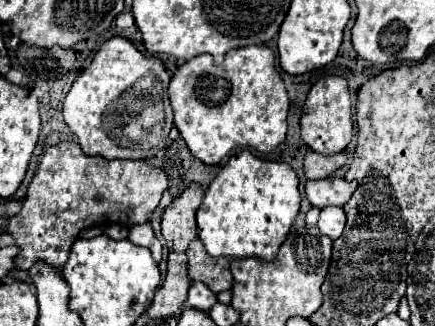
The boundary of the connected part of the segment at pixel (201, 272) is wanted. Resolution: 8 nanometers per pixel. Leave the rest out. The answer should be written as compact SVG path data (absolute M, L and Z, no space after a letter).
M195 239L193 245L189 245L187 257L189 257L189 263L187 263L189 277L193 281L205 283L213 293L225 291L233 285L233 277L229 271L229 259L225 257L213 259L211 255L207 255L199 239Z

